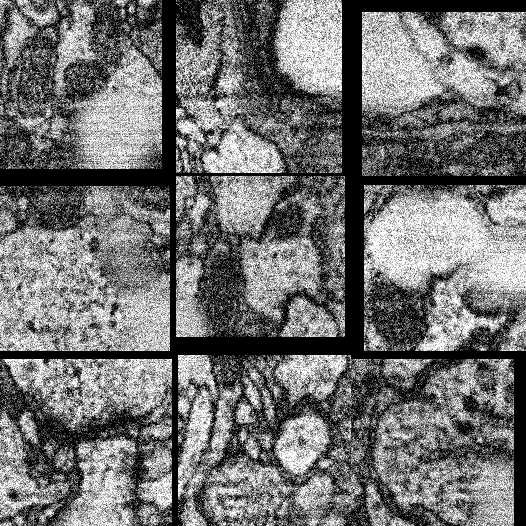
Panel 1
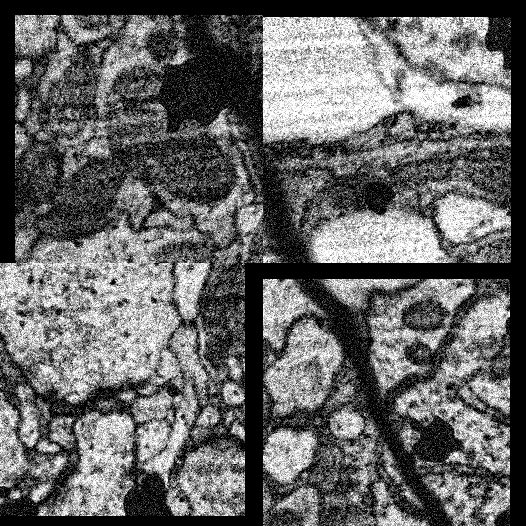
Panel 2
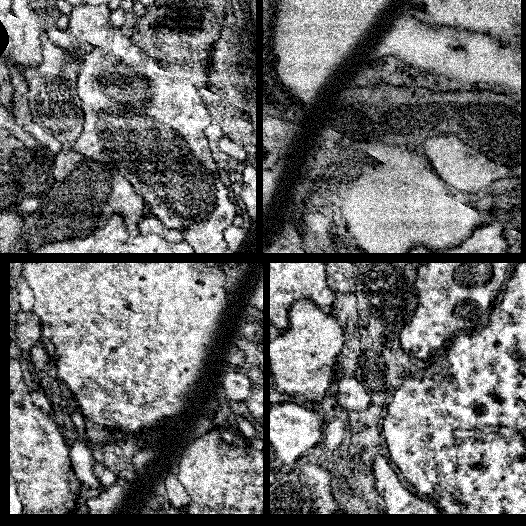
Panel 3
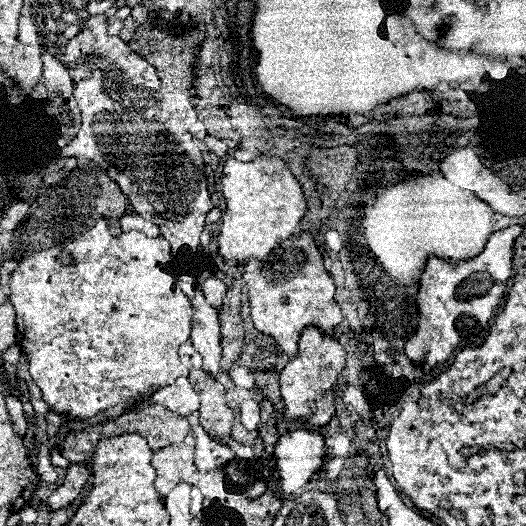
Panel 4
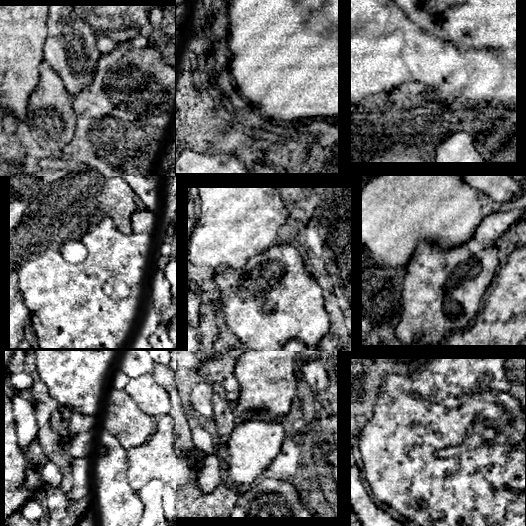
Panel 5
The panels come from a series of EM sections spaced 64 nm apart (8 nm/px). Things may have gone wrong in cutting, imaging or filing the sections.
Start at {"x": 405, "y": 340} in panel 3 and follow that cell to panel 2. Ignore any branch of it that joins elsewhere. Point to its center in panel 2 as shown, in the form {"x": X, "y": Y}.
{"x": 404, "y": 331}

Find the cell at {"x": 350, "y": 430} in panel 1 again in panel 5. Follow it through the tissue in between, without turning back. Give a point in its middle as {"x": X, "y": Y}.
{"x": 316, "y": 376}

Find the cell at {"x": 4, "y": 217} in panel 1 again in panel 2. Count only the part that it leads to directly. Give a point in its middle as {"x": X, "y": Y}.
{"x": 20, "y": 249}

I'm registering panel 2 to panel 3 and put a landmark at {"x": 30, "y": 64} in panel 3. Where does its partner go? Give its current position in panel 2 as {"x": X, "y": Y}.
{"x": 44, "y": 71}

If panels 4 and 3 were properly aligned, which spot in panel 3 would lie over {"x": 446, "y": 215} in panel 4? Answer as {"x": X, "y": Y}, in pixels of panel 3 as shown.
{"x": 431, "y": 200}

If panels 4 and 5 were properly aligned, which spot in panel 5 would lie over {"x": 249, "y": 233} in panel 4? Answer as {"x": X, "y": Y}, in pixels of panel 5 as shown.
{"x": 229, "y": 239}

